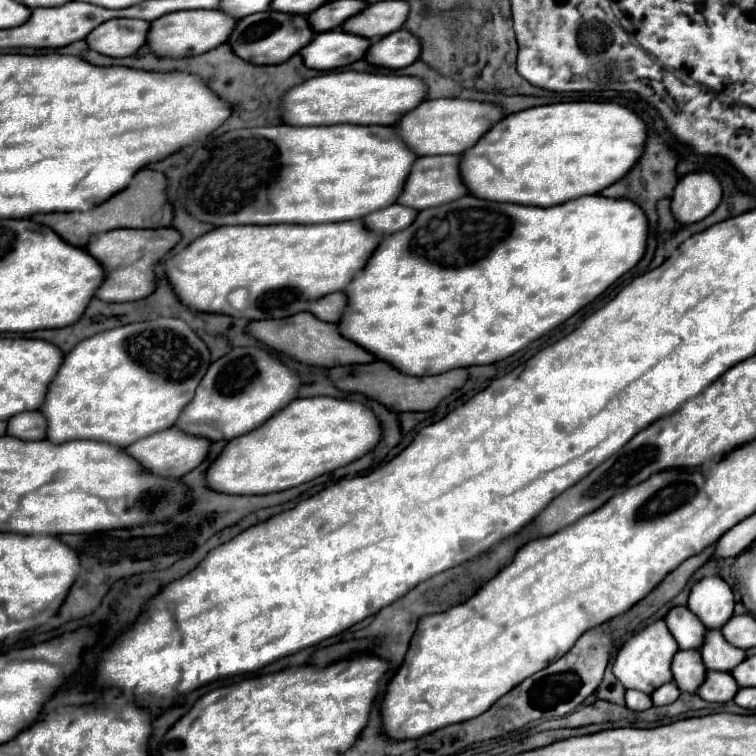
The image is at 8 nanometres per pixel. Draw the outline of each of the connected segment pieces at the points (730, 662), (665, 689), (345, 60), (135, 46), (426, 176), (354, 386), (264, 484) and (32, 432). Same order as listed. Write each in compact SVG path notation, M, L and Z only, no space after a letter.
M707 631L705 643L701 647L701 655L709 671L725 671L725 673L731 673L747 657L743 649L731 647L723 639L721 631Z
M671 681L671 683L661 685L661 687L651 695L651 699L653 699L653 705L661 707L661 705L669 705L669 703L677 701L677 697L679 697L679 695L681 695L681 691L679 691L679 689L677 689L677 685Z
M343 29L317 33L313 41L301 49L303 59L307 57L307 67L317 71L331 71L351 65L367 55L371 41Z
M111 19L87 35L91 49L109 57L129 57L147 43L149 23L143 19Z
M441 155L441 157L419 157L411 169L411 175L405 183L405 189L397 203L413 207L417 211L429 209L433 205L445 205L449 201L457 201L457 197L469 195L467 185L461 179L461 155Z
M373 361L367 365L349 365L349 367L333 367L329 369L329 377L335 387L343 391L359 391L369 397L375 397L379 403L389 407L391 411L431 411L435 409L447 395L461 389L469 377L467 369L453 369L435 377L413 377L397 371L387 361Z
M335 397L295 399L265 425L229 441L207 469L207 485L233 495L285 491L361 459L377 447L381 437L381 421L359 401Z
M25 411L9 419L7 433L25 441L37 441L47 437L47 419L39 411Z

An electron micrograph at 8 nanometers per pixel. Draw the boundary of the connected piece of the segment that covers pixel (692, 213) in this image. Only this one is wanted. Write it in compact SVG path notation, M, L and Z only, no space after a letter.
M711 171L687 173L679 179L675 187L671 211L675 219L683 225L697 223L715 211L721 201L721 195L721 179Z

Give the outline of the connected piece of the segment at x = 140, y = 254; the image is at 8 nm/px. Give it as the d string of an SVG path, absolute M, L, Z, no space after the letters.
M169 227L169 229L115 229L115 231L107 231L107 233L97 235L87 245L87 251L99 263L103 263L103 267L107 271L107 279L97 289L95 297L99 297L103 301L113 301L113 303L139 301L139 299L149 297L157 287L155 265L179 241L181 241L181 233L173 227Z

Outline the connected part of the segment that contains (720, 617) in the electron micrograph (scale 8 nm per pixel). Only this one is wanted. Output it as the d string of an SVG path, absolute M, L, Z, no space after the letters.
M703 577L689 595L689 609L707 629L721 629L733 615L733 591L721 577Z

